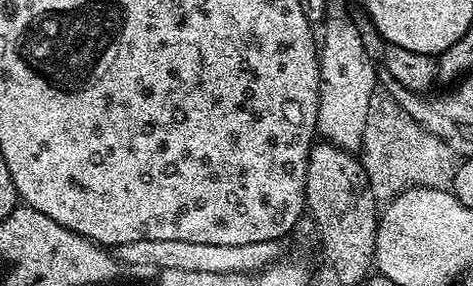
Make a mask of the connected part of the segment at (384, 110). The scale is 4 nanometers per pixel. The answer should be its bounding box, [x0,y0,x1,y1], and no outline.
[359,92,454,203]

